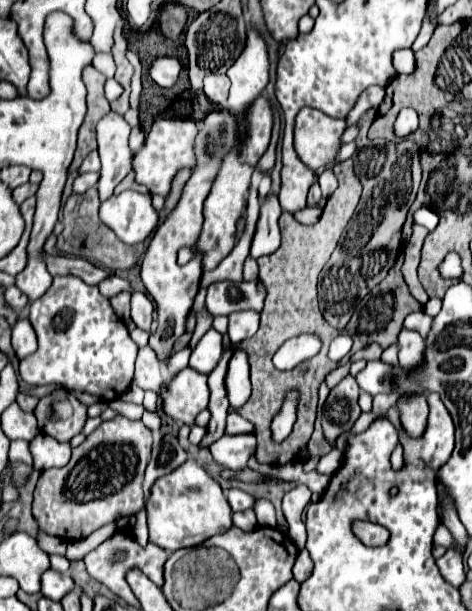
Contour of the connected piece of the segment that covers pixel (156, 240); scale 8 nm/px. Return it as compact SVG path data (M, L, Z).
M213 111L205 117L203 125L199 125L199 135L195 141L195 155L197 155L197 167L191 173L191 179L187 181L181 201L175 207L175 211L167 217L165 223L157 227L157 233L151 239L151 245L143 257L141 263L141 279L153 297L157 301L157 311L159 311L159 327L155 333L149 335L149 347L155 351L159 363L165 363L167 357L173 353L175 341L187 331L187 317L193 309L193 301L199 289L199 279L201 279L201 261L191 259L187 265L177 263L177 251L181 247L193 245L199 237L201 225L203 225L203 201L209 195L211 183L217 175L217 169L221 165L221 159L227 151L231 151L235 145L233 143L233 119L227 111Z

